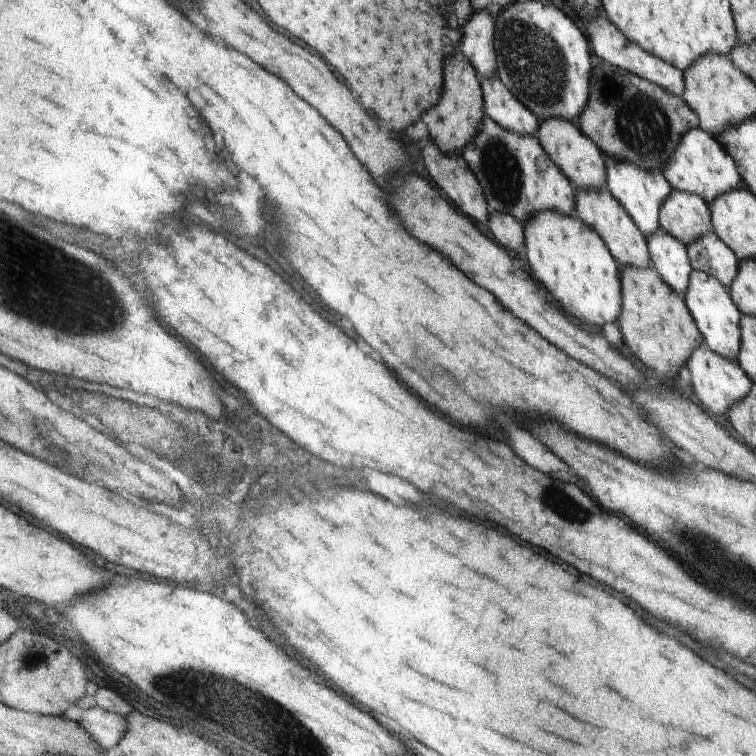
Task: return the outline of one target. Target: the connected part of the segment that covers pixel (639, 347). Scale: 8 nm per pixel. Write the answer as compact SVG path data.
M654 266L624 267L622 281L623 304L617 324L622 328L624 344L659 377L678 379L681 366L704 343L686 299L663 281Z

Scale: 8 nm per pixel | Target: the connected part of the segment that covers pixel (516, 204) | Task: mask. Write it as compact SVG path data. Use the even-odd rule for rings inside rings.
M484 116L475 136L460 152L483 185L490 212L511 214L524 225L536 213L555 210L570 215L577 196L568 177L556 166L536 136L505 130L493 118Z

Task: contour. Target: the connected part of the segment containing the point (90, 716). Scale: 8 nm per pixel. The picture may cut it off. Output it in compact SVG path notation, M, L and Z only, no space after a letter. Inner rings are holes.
M76 706L76 720L104 752L119 744L127 731L125 716L98 706L88 709Z

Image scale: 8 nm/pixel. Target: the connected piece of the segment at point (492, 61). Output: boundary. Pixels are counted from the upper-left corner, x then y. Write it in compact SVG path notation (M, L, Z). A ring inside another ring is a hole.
M486 9L474 11L463 28L462 44L458 46L458 50L471 60L480 80L496 77L498 72L495 30L495 19Z

